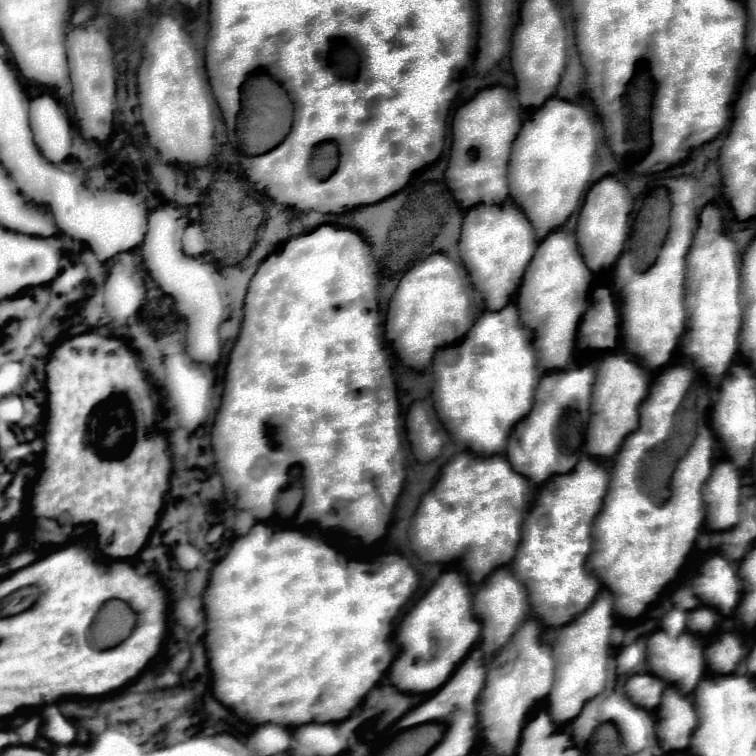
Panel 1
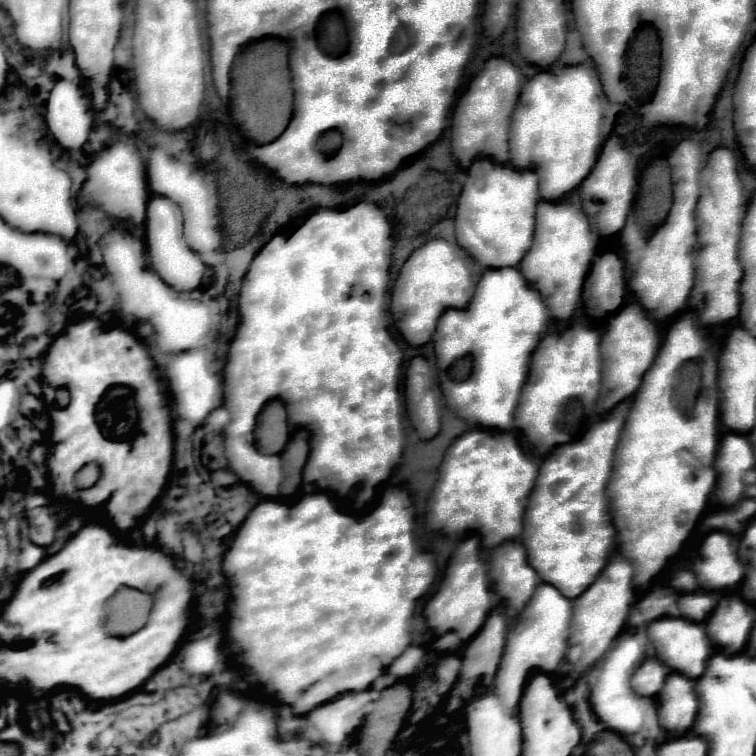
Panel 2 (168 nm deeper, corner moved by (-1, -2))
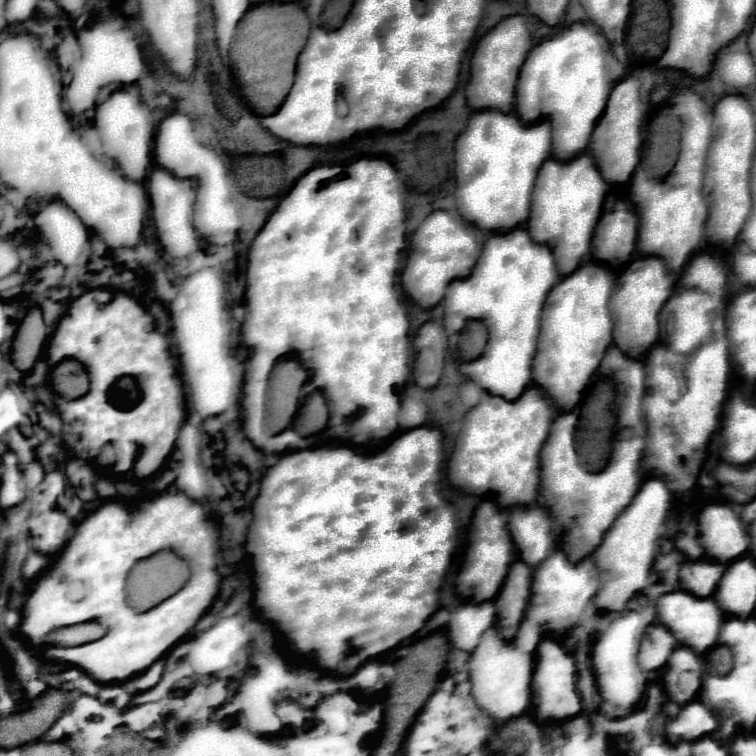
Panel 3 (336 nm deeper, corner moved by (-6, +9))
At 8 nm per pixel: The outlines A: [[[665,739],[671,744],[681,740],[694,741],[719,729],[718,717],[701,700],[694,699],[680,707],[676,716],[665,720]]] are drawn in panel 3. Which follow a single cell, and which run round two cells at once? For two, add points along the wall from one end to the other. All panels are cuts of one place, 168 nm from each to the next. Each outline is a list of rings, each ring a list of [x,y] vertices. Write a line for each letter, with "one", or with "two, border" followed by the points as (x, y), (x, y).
A: one

